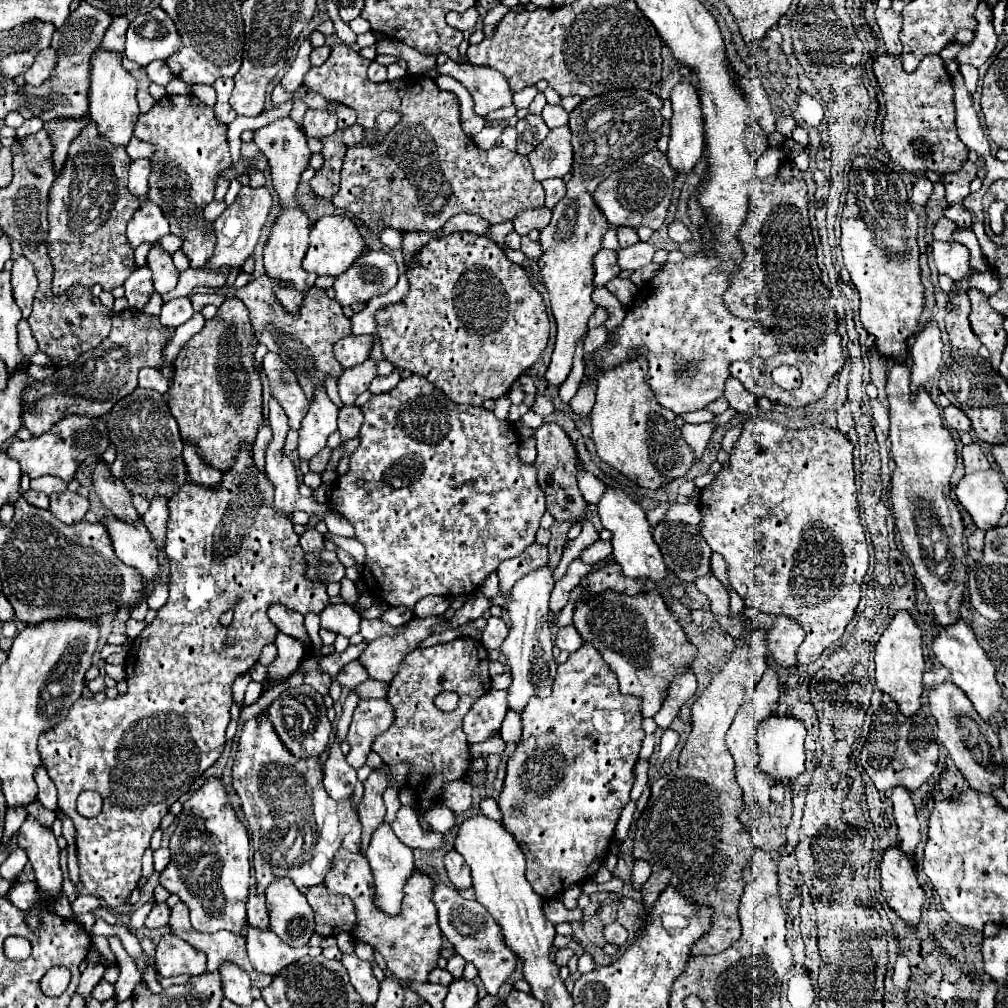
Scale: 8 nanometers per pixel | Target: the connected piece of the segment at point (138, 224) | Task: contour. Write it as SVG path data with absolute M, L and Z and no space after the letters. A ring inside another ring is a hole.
M144 199L140 203L140 209L136 209L136 213L132 215L132 219L128 221L128 227L126 227L128 243L134 249L142 243L154 245L168 233L170 233L168 219L162 215L160 207L148 199Z

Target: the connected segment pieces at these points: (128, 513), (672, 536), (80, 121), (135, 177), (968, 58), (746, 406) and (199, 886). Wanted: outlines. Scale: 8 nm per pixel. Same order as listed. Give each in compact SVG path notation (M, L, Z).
M104 461L96 463L96 467L92 471L92 487L94 487L98 499L102 501L102 505L108 507L118 519L122 519L126 523L142 519L142 515L138 515L132 505L132 495L128 493L128 489L124 487L122 481L112 477L112 473Z
M662 521L654 527L654 541L658 543L666 567L682 583L694 583L698 577L712 573L710 555L712 549L700 537L698 527L686 523Z
M90 115L72 119L72 117L58 117L56 121L46 121L44 131L52 137L52 163L54 173L60 175L64 169L64 161L68 157L70 143L80 135L80 131L90 123Z
M149 159L134 161L128 172L128 189L134 196L146 196L149 191L148 177L151 173Z
M978 5L974 17L978 19L978 29L974 33L972 43L968 45L958 45L951 42L940 55L944 59L954 59L960 63L968 63L974 67L982 67L988 57L992 55L994 47L996 47L996 33L994 33L994 25L992 25L992 9L988 5Z
M728 377L724 397L728 399L730 407L736 409L736 413L740 415L746 415L756 407L756 399L752 397L752 393L748 393L748 389L744 389L744 385L740 385L740 381L736 381L734 377Z
M218 777L208 779L200 791L196 791L182 807L182 813L176 817L176 831L172 839L180 839L180 857L172 859L160 875L160 885L170 893L176 893L190 909L192 927L200 933L216 933L226 929L240 935L246 925L246 899L250 889L250 847L246 827L234 815L224 785Z

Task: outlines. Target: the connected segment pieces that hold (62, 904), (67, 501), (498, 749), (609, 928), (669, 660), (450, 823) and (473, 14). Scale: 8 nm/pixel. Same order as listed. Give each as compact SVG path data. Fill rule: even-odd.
M66 895L60 897L60 901L56 901L56 905L52 905L52 913L64 917L64 919L72 919L74 913L72 913L72 907L70 907L70 901Z
M64 491L60 495L52 495L50 497L50 511L56 519L60 519L66 525L74 525L76 521L82 521L86 511L90 509L88 499L72 493L72 491Z
M492 737L484 743L476 743L476 745L470 745L470 753L472 757L478 757L482 753L496 753L496 755L502 755L506 749L506 743L500 739L500 737Z
M612 923L612 925L606 925L604 927L604 939L606 939L606 943L612 943L612 945L624 945L624 941L626 941L626 937L628 937L628 933L626 933L626 929L620 925L620 923Z
M606 591L592 597L574 611L574 627L580 637L594 645L620 681L622 695L642 699L642 717L654 717L662 709L668 687L696 659L696 647L686 639L682 627L668 611L662 595L640 593L636 597Z
M434 805L432 809L428 809L424 813L424 819L430 823L432 831L440 831L440 833L448 833L456 827L456 817L454 813L446 807L446 805Z
M470 7L470 9L462 11L462 13L452 11L452 13L448 13L446 21L448 21L448 25L452 25L452 27L458 29L458 31L468 31L468 29L472 29L472 27L476 25L476 21L478 21L478 11L476 11L474 7Z

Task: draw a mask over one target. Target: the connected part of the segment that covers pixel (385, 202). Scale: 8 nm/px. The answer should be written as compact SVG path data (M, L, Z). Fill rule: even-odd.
M336 45L332 47L330 59L322 67L312 67L304 79L306 85L312 91L320 93L324 99L334 99L354 109L358 115L358 123L366 129L366 133L368 125L374 125L374 119L380 111L402 111L402 121L392 129L392 133L378 149L368 149L366 145L348 149L342 165L340 191L332 197L332 203L338 209L346 209L348 213L364 221L364 225L378 237L384 227L394 227L400 233L438 231L450 217L458 213L478 213L482 219L496 225L512 221L518 211L544 207L544 189L534 179L530 161L526 157L504 147L482 151L468 135L464 135L460 127L460 103L454 93L438 89L434 79L426 75L406 75L396 81L372 83L366 75L368 65L370 61L360 57L352 47Z

